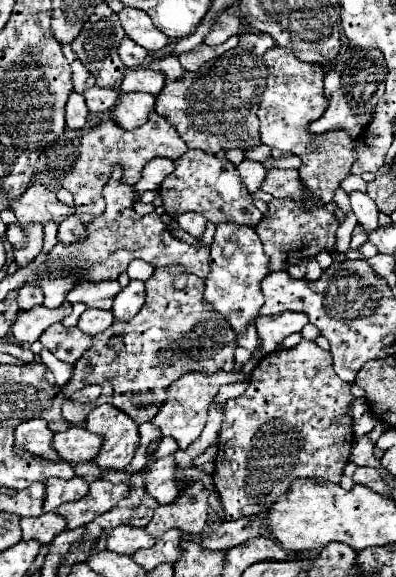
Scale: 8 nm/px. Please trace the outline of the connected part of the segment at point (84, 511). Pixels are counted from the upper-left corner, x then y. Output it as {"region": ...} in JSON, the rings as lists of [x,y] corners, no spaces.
{"region":[[[97,479],[97,481],[91,483],[89,493],[83,499],[65,503],[55,513],[63,515],[67,519],[69,529],[75,529],[79,525],[85,525],[85,523],[93,521],[101,513],[113,509],[123,497],[129,495],[129,489],[131,489],[129,483],[115,485],[107,479]]]}

